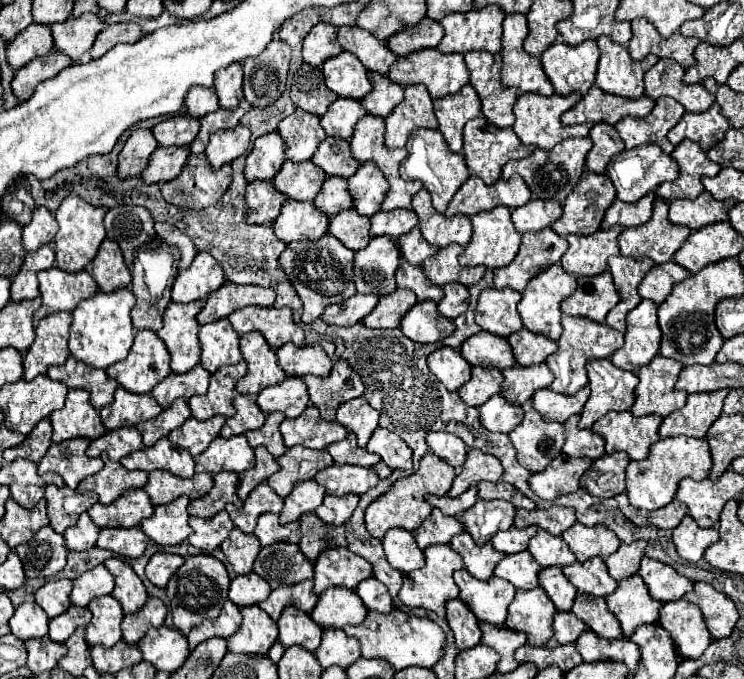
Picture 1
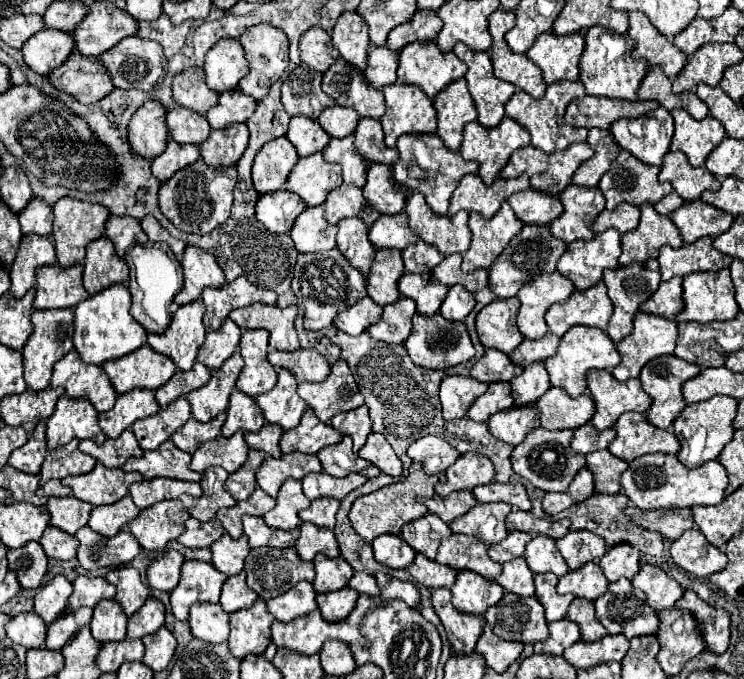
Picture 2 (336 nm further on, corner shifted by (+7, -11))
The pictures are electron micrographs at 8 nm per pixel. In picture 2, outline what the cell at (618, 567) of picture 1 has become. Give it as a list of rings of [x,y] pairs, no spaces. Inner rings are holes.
[[[619,544],[609,548],[609,552],[599,560],[599,566],[609,582],[617,582],[619,578],[631,580],[639,572],[639,550],[629,544]]]

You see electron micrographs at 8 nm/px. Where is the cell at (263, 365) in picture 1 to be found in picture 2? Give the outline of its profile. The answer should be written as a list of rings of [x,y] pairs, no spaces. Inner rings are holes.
[[[245,330],[241,336],[239,350],[245,360],[245,366],[237,378],[237,388],[253,398],[263,392],[269,392],[277,382],[277,372],[267,362],[267,346],[269,336],[263,330]]]

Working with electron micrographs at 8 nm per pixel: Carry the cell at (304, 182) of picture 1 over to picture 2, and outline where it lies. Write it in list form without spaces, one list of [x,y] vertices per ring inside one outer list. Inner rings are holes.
[[[311,154],[299,158],[285,188],[299,194],[307,206],[321,206],[327,194],[341,184],[343,178],[339,164],[327,162],[323,154]]]

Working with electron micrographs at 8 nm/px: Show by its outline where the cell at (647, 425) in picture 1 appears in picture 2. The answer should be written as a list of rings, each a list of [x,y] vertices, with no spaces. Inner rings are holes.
[[[637,412],[623,414],[615,424],[615,432],[617,436],[609,444],[609,450],[611,454],[627,462],[633,462],[639,456],[653,452],[677,454],[681,448],[673,432],[655,428],[653,424],[649,424],[645,414],[637,414]]]

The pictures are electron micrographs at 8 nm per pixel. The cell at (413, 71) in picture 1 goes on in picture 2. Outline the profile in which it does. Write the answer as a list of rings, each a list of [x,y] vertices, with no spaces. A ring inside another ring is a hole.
[[[413,42],[399,52],[399,80],[419,86],[429,98],[465,72],[467,66],[453,52],[441,52],[435,42]]]

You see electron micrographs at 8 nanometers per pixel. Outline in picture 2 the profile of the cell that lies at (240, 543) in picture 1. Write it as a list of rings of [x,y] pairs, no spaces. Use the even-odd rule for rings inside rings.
[[[225,534],[215,544],[211,544],[211,554],[213,554],[211,564],[219,572],[223,572],[227,576],[235,576],[237,572],[243,570],[243,560],[245,560],[249,550],[251,548],[249,548],[247,536],[233,540],[229,534]]]

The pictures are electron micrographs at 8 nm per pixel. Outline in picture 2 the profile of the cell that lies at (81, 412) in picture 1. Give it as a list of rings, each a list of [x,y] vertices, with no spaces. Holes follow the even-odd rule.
[[[61,396],[57,400],[53,416],[47,420],[49,450],[65,446],[73,438],[91,438],[97,444],[103,444],[107,440],[105,432],[97,424],[97,410],[91,402]]]

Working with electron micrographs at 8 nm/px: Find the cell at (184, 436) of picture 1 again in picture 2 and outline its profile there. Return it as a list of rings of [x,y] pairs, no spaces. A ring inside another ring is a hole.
[[[221,412],[217,418],[209,420],[209,422],[197,422],[197,420],[187,420],[187,424],[183,424],[179,428],[179,432],[175,432],[171,436],[171,440],[175,442],[175,446],[179,450],[187,450],[187,452],[195,452],[195,448],[199,444],[203,444],[205,440],[217,438],[221,434],[221,426],[225,422],[225,412]]]

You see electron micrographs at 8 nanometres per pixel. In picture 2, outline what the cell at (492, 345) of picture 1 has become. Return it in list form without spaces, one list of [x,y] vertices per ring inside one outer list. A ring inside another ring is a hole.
[[[485,350],[481,360],[477,360],[471,368],[471,376],[481,382],[509,382],[511,378],[519,376],[523,368],[515,366],[507,354],[499,350]]]

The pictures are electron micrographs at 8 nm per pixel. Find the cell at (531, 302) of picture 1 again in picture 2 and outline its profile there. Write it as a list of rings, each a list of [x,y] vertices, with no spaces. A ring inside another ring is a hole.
[[[559,272],[541,274],[519,290],[521,310],[517,328],[525,338],[541,338],[547,332],[545,312],[555,302],[565,302],[575,290],[573,282]]]

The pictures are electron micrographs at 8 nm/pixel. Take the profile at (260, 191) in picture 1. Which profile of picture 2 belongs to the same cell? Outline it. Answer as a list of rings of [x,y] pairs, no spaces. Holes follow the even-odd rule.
[[[279,190],[273,194],[263,194],[255,206],[255,212],[269,232],[289,232],[295,224],[295,218],[305,208],[307,206],[299,196],[289,190]]]

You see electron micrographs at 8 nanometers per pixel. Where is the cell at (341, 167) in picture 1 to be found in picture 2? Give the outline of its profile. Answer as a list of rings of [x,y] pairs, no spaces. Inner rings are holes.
[[[347,136],[347,138],[331,138],[329,146],[323,150],[323,156],[327,162],[337,162],[343,168],[343,180],[345,184],[355,184],[359,188],[363,188],[363,184],[367,182],[367,162],[363,160],[363,156],[359,156],[357,148],[353,146],[355,136]]]

